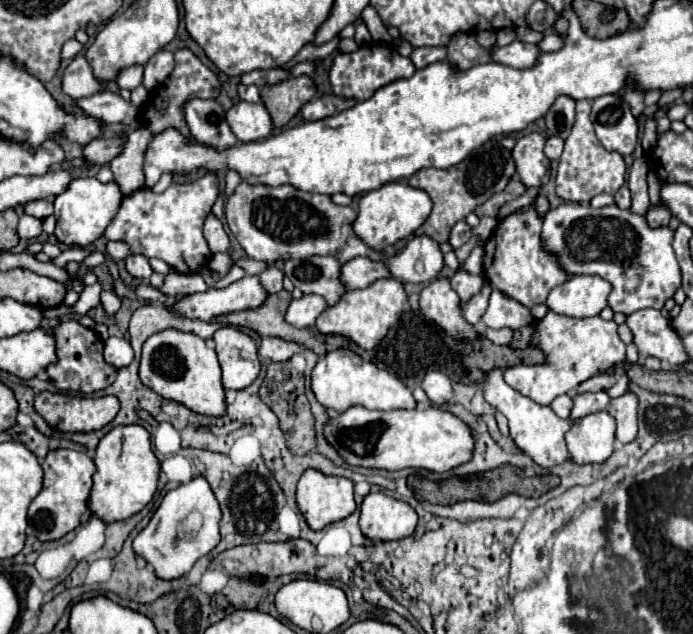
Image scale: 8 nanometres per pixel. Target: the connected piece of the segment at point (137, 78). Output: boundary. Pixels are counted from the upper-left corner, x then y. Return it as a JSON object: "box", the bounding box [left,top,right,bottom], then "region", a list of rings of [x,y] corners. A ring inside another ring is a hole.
{"box":[116,66,142,90],"region":[[[132,66],[132,68],[126,68],[124,72],[120,72],[116,84],[120,88],[126,88],[126,90],[134,90],[142,84],[142,66]]]}

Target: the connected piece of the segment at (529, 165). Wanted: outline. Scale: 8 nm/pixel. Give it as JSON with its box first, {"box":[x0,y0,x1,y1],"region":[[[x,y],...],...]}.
{"box":[512,132,550,186],"region":[[[530,132],[518,138],[516,146],[512,148],[512,158],[516,164],[516,172],[524,186],[542,186],[550,160],[544,156],[546,136],[538,132]]]}

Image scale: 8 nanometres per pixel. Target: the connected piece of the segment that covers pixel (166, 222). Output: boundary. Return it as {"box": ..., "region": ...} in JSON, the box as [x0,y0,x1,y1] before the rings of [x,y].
{"box":[106,172,218,274],"region":[[[212,172],[198,176],[192,182],[170,184],[162,194],[156,194],[150,188],[140,188],[122,198],[120,210],[106,230],[106,238],[124,240],[128,242],[132,254],[144,254],[148,258],[156,256],[180,274],[200,272],[212,258],[206,238],[202,236],[202,224],[218,194],[218,178]]]}

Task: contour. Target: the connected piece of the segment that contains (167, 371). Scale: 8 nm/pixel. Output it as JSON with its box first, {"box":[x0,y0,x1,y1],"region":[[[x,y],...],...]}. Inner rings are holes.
{"box":[140,330,226,416],"region":[[[164,330],[150,336],[142,346],[140,380],[156,394],[164,396],[166,400],[174,400],[190,408],[192,412],[198,412],[204,416],[226,414],[222,372],[220,372],[216,352],[206,340],[198,338],[192,332]]]}

